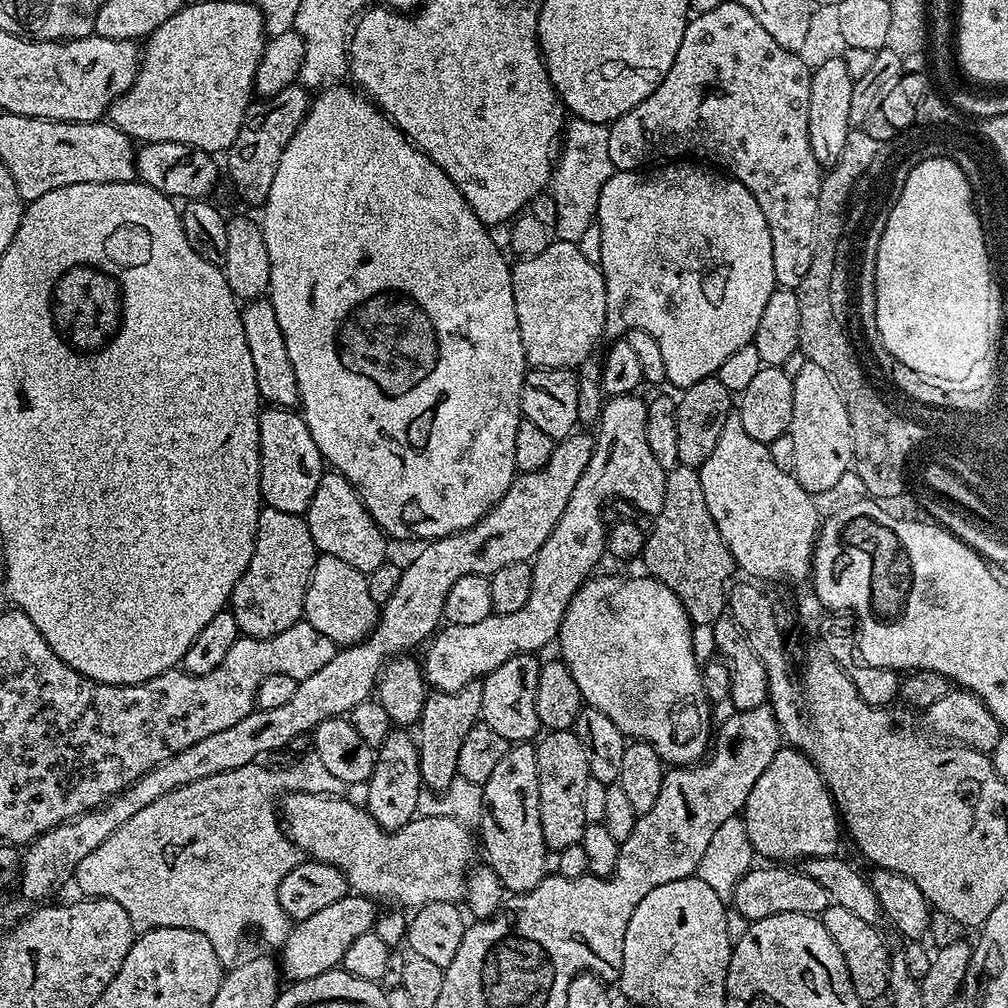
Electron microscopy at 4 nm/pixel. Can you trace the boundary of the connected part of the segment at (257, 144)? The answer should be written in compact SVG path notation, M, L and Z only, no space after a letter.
M298 84L287 87L278 95L249 104L242 130L238 132L238 137L235 138L224 158L227 175L229 172L237 194L248 205L258 208L267 200L282 150L289 144L290 138L308 115L310 104L309 91Z

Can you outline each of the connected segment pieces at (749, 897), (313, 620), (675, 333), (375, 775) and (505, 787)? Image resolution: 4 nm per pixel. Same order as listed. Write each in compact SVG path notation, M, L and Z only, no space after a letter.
M753 866L750 871L740 879L738 886L732 891L730 900L736 903L735 911L745 920L761 920L770 918L774 914L806 914L819 917L820 913L828 909L832 903L830 894L826 894L826 886L822 882L814 882L802 870L792 866Z
M317 555L312 573L308 579L308 589L304 599L303 619L318 634L326 634L338 646L359 644L376 626L381 609L370 598L370 586L365 573L354 570L354 566L333 556Z
M668 162L663 166L653 167L651 170L635 172L613 171L606 186L602 186L602 194L598 194L594 220L595 223L600 223L598 267L604 273L606 282L605 337L627 337L628 331L632 328L646 330L646 334L651 334L662 350L662 358L666 362L667 383L673 384L677 390L694 386L707 376L715 376L722 362L726 362L726 358L730 358L734 350L742 350L742 346L755 341L762 310L766 310L766 302L770 302L770 294L776 291L778 285L774 278L774 246L770 242L770 226L766 226L766 214L762 214L762 206L758 206L754 194L750 194L750 190L746 190L742 182L733 180L723 171L713 170L711 167L701 166L696 162Z
M393 730L388 733L384 743L376 752L376 765L366 785L368 804L366 810L380 828L388 832L396 832L410 821L417 819L416 807L420 804L422 781L420 779L420 763L416 741L404 730Z
M516 742L498 762L484 785L484 805L478 825L478 840L487 867L498 874L509 893L534 890L545 878L545 855L549 850L542 838L542 818L538 814L538 754L528 742Z

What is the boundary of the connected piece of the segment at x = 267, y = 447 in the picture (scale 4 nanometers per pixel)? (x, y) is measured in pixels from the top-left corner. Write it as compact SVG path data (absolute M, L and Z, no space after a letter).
M268 406L261 411L258 422L260 435L260 495L263 503L274 510L295 516L307 513L310 498L324 477L326 461L318 450L303 415L291 408Z

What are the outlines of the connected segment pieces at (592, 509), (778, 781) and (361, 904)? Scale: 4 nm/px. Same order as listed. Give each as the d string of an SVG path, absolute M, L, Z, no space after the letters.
M633 394L630 396L614 396L611 397L603 405L600 418L598 421L598 429L594 436L594 447L592 450L592 457L586 466L586 470L582 474L582 478L578 478L578 486L574 486L574 494L570 494L570 502L566 502L566 510L562 510L562 518L554 526L554 530L550 534L550 538L546 538L546 542L542 542L542 546L536 551L534 559L531 561L532 565L532 581L530 582L530 598L526 598L526 606L522 606L522 610L514 610L514 614L502 614L501 616L491 614L490 616L482 619L482 622L471 623L469 625L454 625L448 624L441 627L439 631L431 637L430 643L427 645L428 653L422 656L422 667L424 669L425 681L437 692L453 692L454 690L462 690L462 686L466 686L475 680L483 681L484 677L488 676L494 670L506 662L506 658L514 658L520 652L531 652L533 654L539 653L539 648L544 648L548 643L555 641L560 635L560 623L568 609L568 603L572 601L572 597L576 595L581 584L589 579L590 573L584 568L584 560L593 560L596 565L599 565L606 556L606 544L603 539L596 540L596 519L599 518L600 504L604 504L607 500L625 500L628 504L633 504L640 512L645 512L648 518L656 517L662 510L662 502L666 494L666 469L658 466L658 458L654 458L654 454L650 451L650 442L646 442L646 414L648 413L647 403L642 399L639 400L639 395Z
M782 746L770 758L770 766L762 770L750 798L746 798L742 819L753 853L765 856L765 861L796 862L792 860L837 855L842 820L836 801L812 759L794 747Z
M349 894L338 898L338 902L331 906L318 910L318 914L310 914L310 918L295 921L282 945L283 979L288 982L309 980L323 972L333 971L343 961L350 942L354 942L358 934L373 931L377 915L377 901L359 894Z

